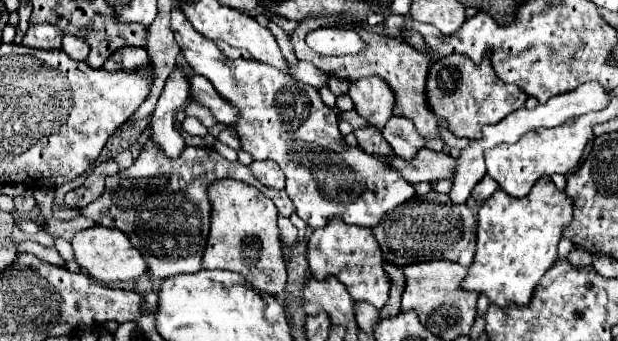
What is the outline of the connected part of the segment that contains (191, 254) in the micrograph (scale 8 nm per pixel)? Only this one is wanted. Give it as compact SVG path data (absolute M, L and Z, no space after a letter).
M149 139L135 163L129 169L107 177L105 193L81 213L101 225L121 229L131 243L141 249L149 263L149 271L155 277L165 279L179 273L197 273L203 269L201 259L211 223L211 201L207 189L219 179L235 179L257 187L275 201L275 207L283 217L289 217L295 211L285 191L275 191L259 183L251 169L241 161L231 163L213 149L205 147L185 147L177 159L171 159L163 157L155 141Z

